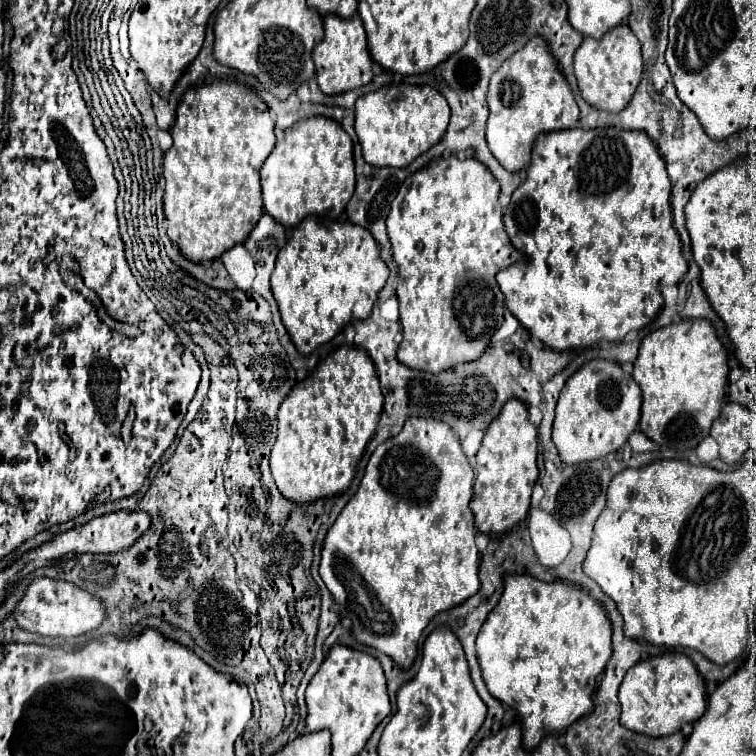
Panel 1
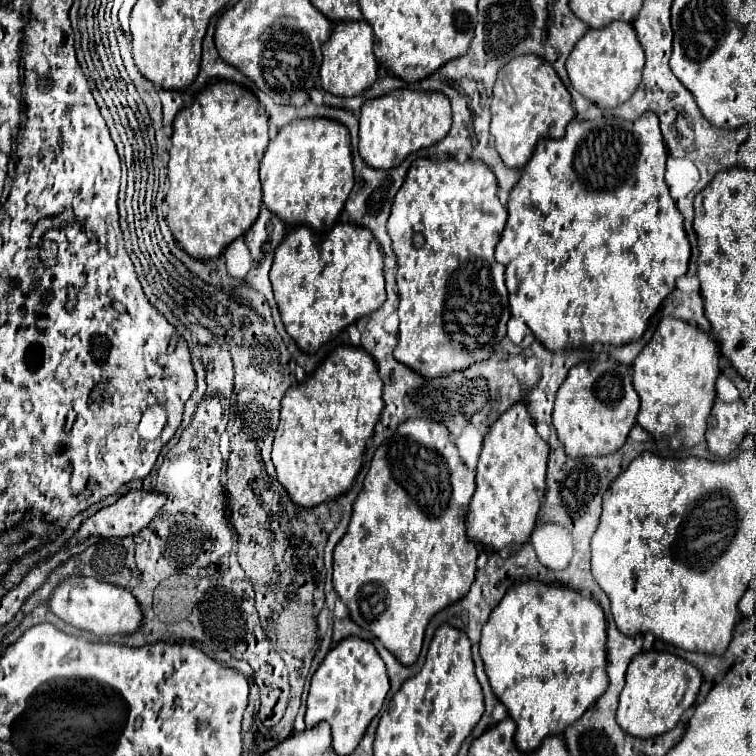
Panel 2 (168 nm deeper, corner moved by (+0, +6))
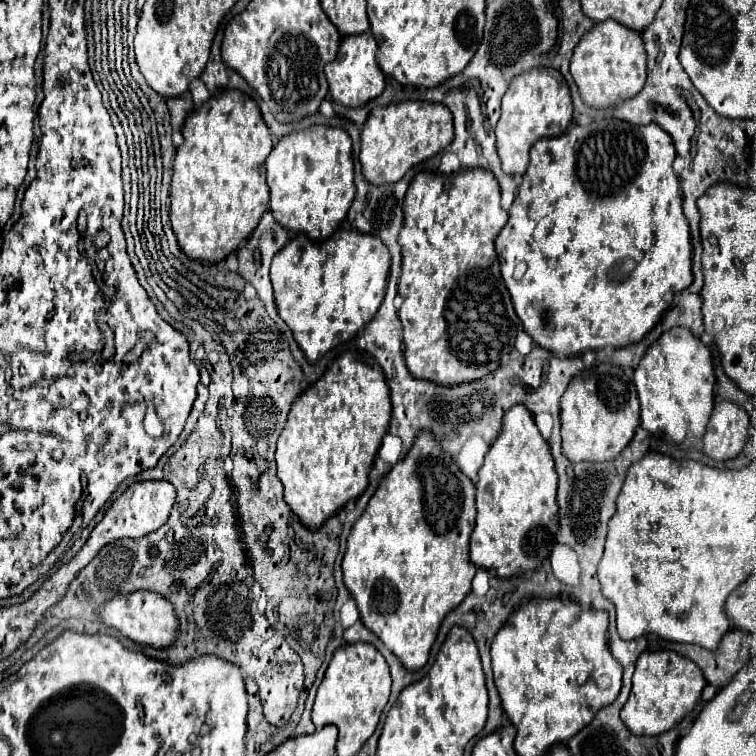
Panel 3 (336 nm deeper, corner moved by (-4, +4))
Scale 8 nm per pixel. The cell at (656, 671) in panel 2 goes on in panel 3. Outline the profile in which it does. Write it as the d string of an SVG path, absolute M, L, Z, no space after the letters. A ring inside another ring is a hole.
M645 651L637 659L631 695L621 711L621 719L633 735L661 735L671 731L689 711L693 711L705 685L701 669L691 659L673 651Z

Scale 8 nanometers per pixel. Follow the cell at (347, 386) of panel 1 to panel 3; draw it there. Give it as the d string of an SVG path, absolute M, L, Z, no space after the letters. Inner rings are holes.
M361 351L359 353L343 353L325 373L323 377L305 389L291 405L287 425L277 441L277 477L285 489L285 501L293 509L293 513L307 527L319 527L325 519L335 515L345 507L347 501L357 499L367 487L369 467L377 455L383 435L387 433L391 417L391 401L389 387L385 383L385 375L379 363Z

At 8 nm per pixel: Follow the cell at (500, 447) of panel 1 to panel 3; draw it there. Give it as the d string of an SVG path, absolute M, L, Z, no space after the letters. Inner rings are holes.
M525 405L511 407L503 417L503 427L476 483L476 523L471 533L471 561L477 567L495 569L499 577L535 571L553 549L557 529L547 529L557 517L557 473L549 443L541 437L533 415ZM535 529L535 535L529 535Z

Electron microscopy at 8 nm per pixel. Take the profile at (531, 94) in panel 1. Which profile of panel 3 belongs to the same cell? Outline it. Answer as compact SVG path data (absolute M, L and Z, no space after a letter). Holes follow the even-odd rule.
M531 69L517 75L501 101L501 119L495 127L497 153L503 171L509 175L523 175L529 165L529 149L543 137L557 137L571 125L573 101L569 85L555 69Z

